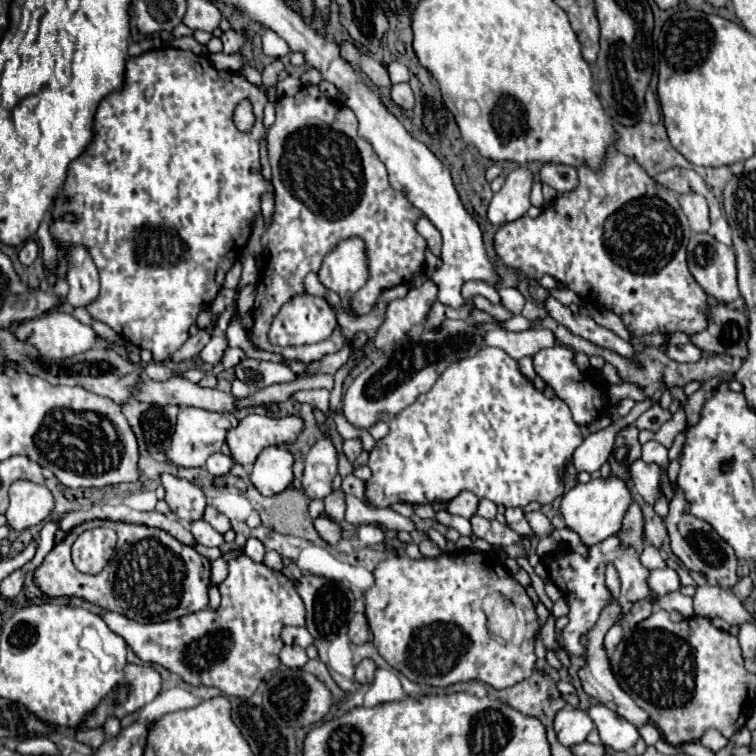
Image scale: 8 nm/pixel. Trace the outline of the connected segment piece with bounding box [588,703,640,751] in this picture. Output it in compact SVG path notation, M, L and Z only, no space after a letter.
M592 705L588 715L600 733L602 743L614 751L628 751L640 739L638 729L624 717L612 713L606 705Z

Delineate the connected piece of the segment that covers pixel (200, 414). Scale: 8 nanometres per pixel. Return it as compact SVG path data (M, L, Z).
M180 407L176 433L166 457L178 467L204 467L206 459L218 453L226 439L226 429L216 427L218 419L220 413L214 411Z

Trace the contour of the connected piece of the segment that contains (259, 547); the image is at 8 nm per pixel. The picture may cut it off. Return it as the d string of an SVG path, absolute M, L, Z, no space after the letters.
M252 537L246 541L246 545L244 545L242 551L244 551L246 557L250 557L250 559L256 561L256 563L260 563L260 561L264 559L264 553L266 553L264 545L262 545L258 539L252 539Z

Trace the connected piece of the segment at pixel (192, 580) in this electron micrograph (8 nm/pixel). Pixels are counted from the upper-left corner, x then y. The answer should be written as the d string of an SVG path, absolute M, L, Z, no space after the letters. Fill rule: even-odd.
M88 521L72 529L66 539L46 555L44 563L36 569L34 581L40 589L50 597L82 597L90 603L96 603L108 611L122 613L140 623L156 623L176 619L200 609L208 607L208 585L210 585L210 563L204 559L204 581L202 581L202 555L196 549L180 543L172 535L130 523L114 523L114 521ZM94 527L112 527L118 533L118 551L116 563L110 569L104 569L102 575L84 575L80 573L70 555L70 547L74 539Z

